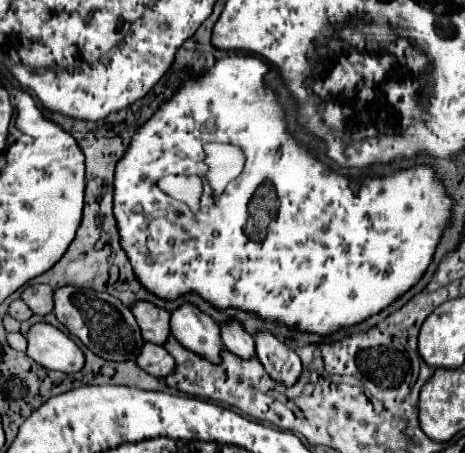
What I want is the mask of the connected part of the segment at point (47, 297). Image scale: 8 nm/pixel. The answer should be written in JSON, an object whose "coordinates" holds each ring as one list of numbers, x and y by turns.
{"coordinates":[[30,285,30,287,24,289,22,299,36,315,44,317,44,315,54,311,52,309,52,305,54,305,52,293,54,293,54,289,50,285]]}

